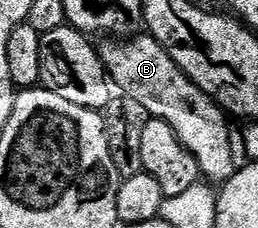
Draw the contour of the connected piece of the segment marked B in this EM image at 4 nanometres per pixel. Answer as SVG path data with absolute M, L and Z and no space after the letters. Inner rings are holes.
M137 35L131 38L130 43L124 39L108 39L103 43L105 45L103 46L101 44L98 49L100 60L104 62L104 68L108 70L108 76L114 82L115 88L117 90L125 89L123 92L127 94L127 96L133 97L133 99L135 99L135 101L138 103L142 103L142 107L146 107L149 118L166 122L169 127L176 132L176 137L180 140L180 142L183 143L186 148L188 148L190 155L194 155L194 159L200 164L201 174L203 174L203 176L207 178L209 182L223 183L230 180L230 178L236 174L238 162L236 162L235 155L232 154L232 129L230 126L228 126L229 118L226 116L224 110L221 109L220 104L218 104L217 101L206 91L202 91L200 88L198 88L198 86L191 79L189 79L188 76L181 71L181 69L179 69L179 67L174 63L174 59L171 57L171 55L169 55L168 50L165 49L163 45L157 43L155 37L151 35Z

